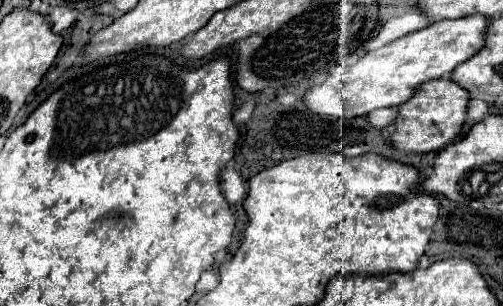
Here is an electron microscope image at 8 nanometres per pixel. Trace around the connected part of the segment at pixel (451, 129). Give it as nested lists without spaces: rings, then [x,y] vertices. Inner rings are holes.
[[[435,79],[419,85],[409,101],[405,101],[395,119],[395,131],[389,137],[389,143],[397,151],[407,153],[429,153],[449,145],[459,133],[467,115],[469,93],[453,85],[451,79]]]

